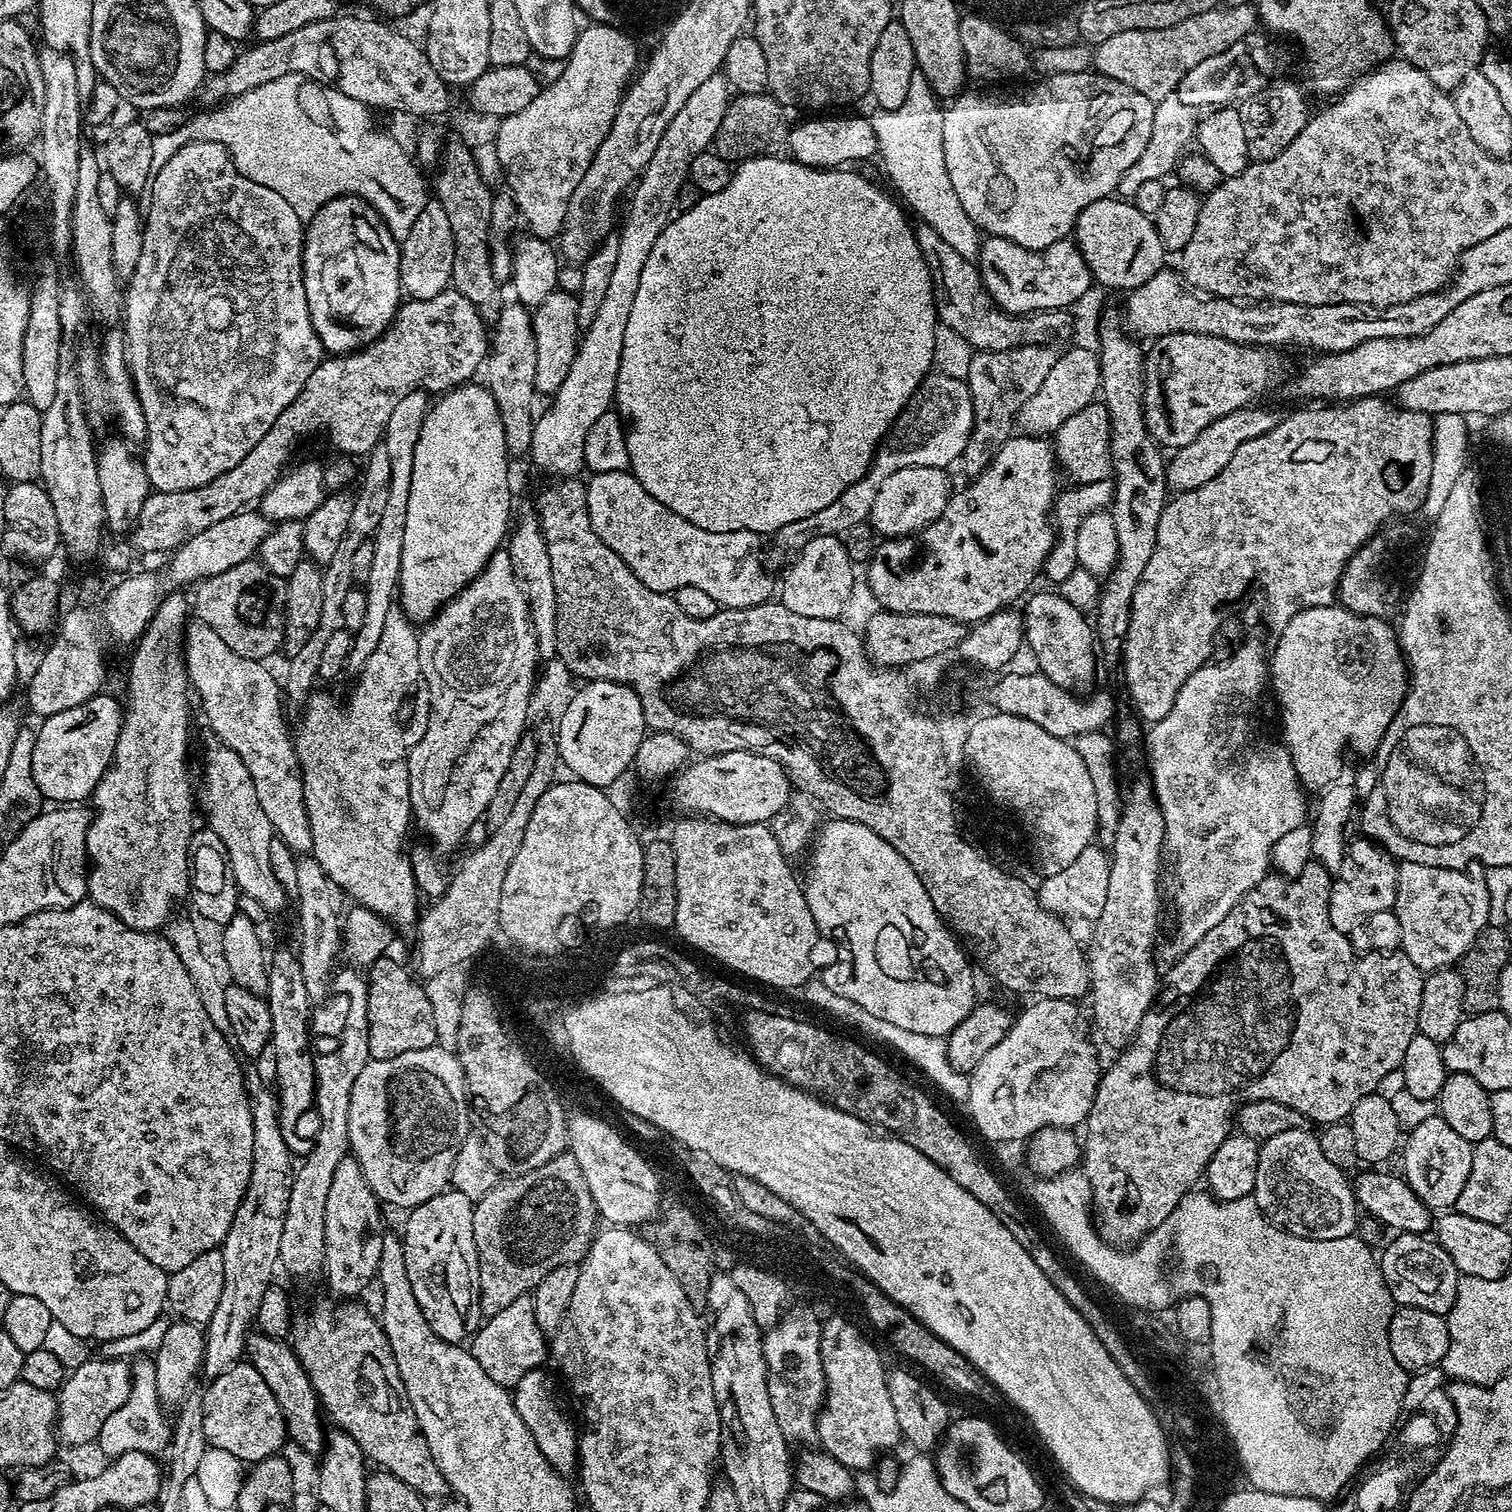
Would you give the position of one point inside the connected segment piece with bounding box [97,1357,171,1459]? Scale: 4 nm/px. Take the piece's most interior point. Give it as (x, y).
(138, 1426)

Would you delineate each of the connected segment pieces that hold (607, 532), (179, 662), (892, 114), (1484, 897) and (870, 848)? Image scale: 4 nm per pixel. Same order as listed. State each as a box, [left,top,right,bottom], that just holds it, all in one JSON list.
[[586,471,769,608],[86,590,194,932],[871,71,982,261],[1394,862,1492,974],[802,818,978,1037]]

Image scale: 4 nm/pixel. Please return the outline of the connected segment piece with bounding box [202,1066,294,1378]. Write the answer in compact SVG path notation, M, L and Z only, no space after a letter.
M255 1066L244 1068L244 1085L254 1122L254 1162L246 1192L220 1248L224 1271L222 1298L218 1298L218 1306L204 1332L202 1372L208 1378L222 1374L245 1355L244 1339L255 1321L258 1302L262 1302L262 1294L266 1294L274 1282L272 1275L276 1268L278 1272L282 1225L286 1222L286 1205L290 1203L294 1175L294 1153L288 1149L280 1129L280 1113L273 1089L262 1082Z

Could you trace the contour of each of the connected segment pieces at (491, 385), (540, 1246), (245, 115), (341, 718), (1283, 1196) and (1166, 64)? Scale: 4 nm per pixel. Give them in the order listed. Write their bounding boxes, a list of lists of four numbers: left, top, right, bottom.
[[484,302,537,458],[474,1150,598,1317],[153,73,426,241],[294,606,421,929],[1254,1130,1358,1240],[1092,2,1258,102]]

